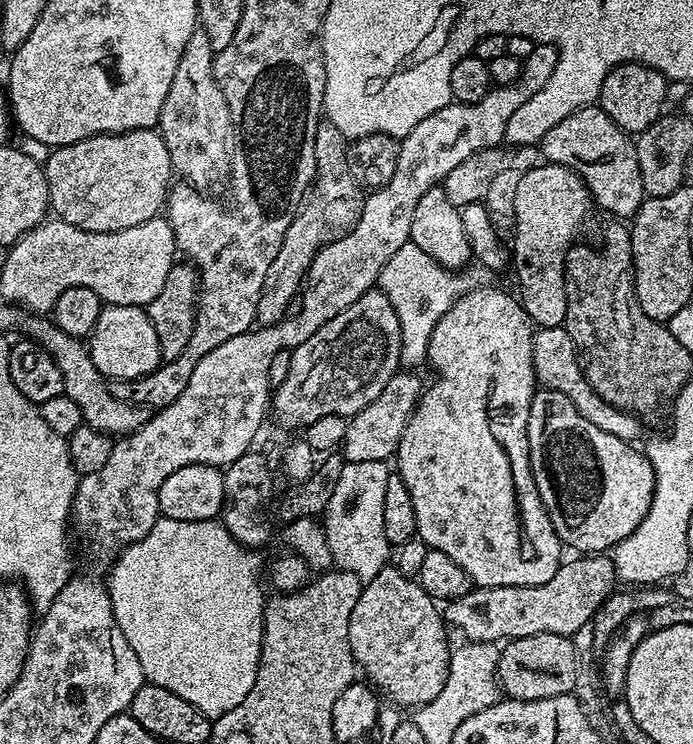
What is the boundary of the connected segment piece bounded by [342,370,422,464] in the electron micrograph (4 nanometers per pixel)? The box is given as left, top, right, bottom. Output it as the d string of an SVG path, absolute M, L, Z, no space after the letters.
M401 370L390 378L390 382L386 382L386 390L382 390L382 394L378 394L378 398L374 398L374 402L370 402L370 406L366 406L348 420L348 429L346 430L346 438L342 445L342 453L344 452L344 460L349 464L354 462L374 462L375 460L391 461L395 457L396 449L400 446L400 440L404 436L404 429L408 427L410 417L415 413L418 407L418 401L422 396L422 388L420 392L420 380L408 370Z

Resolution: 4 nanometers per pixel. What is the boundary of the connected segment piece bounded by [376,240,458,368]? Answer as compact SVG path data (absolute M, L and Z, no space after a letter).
M411 240L380 271L377 287L398 314L400 332L403 334L400 350L400 363L403 367L415 368L414 366L423 365L427 361L430 334L458 298L453 276L455 275L441 267L424 250L419 250Z

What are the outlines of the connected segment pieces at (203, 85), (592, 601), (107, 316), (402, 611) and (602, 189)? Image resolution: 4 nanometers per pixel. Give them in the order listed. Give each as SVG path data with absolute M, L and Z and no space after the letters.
M204 31L190 34L190 42L186 42L186 50L182 50L178 70L174 70L174 82L170 82L170 90L166 92L158 125L161 136L168 132L166 150L172 148L169 154L176 156L173 169L179 175L181 172L188 179L185 181L197 190L205 187L203 184L208 172L231 173L234 168L228 161L228 152L232 152L232 128L228 128L224 100L220 100L220 92L216 92L218 82L212 72L213 59L214 49Z
M584 554L579 558L572 559L576 560L570 561L569 564L568 561L561 563L560 569L554 574L554 578L550 578L550 582L542 582L542 586L526 586L525 588L522 586L473 587L472 591L447 605L447 623L453 629L456 627L464 635L465 641L474 643L507 642L543 632L573 637L576 631L591 625L596 612L607 602L608 597L617 591L618 577L616 565L607 555Z
M114 304L101 307L87 345L94 366L98 366L105 378L137 380L153 372L162 363L158 334L143 307Z
M389 566L361 587L358 602L354 602L354 614L350 614L350 650L359 671L363 675L365 672L369 676L367 679L381 693L384 691L394 703L410 710L430 703L441 693L447 680L450 657L449 629L441 609L439 612L436 608L439 608L437 601L428 597L419 582L413 577L411 580L410 577L403 576L395 566Z
M599 106L580 108L562 118L542 141L542 156L547 163L569 168L588 187L589 197L600 208L613 212L613 217L631 218L644 205L642 170L638 166L636 141L622 131Z

